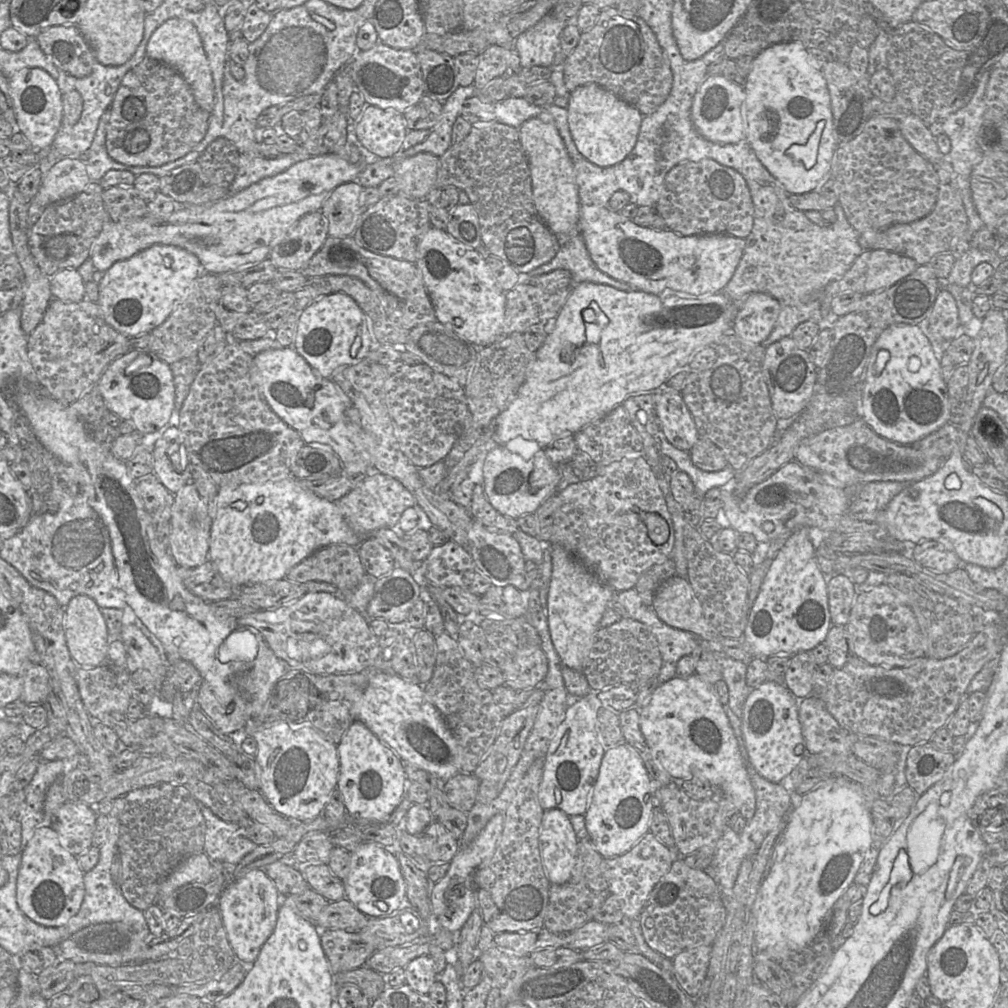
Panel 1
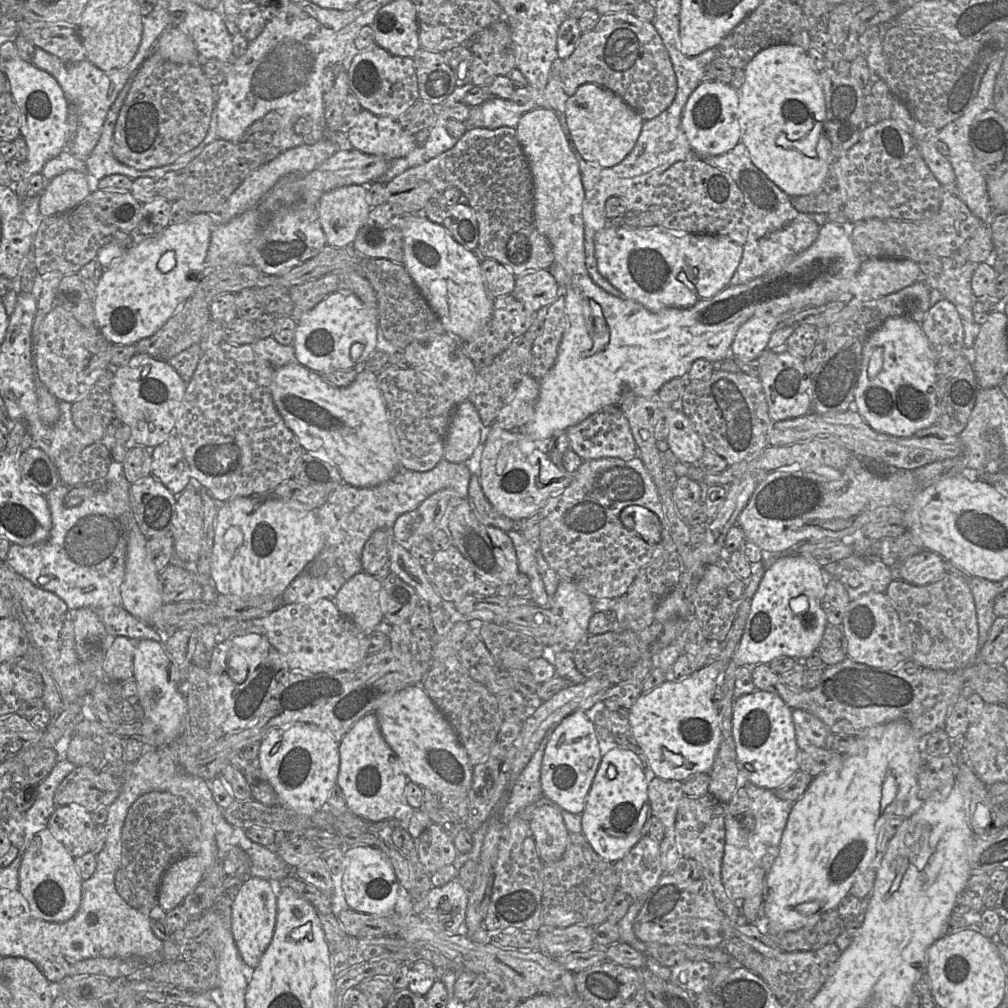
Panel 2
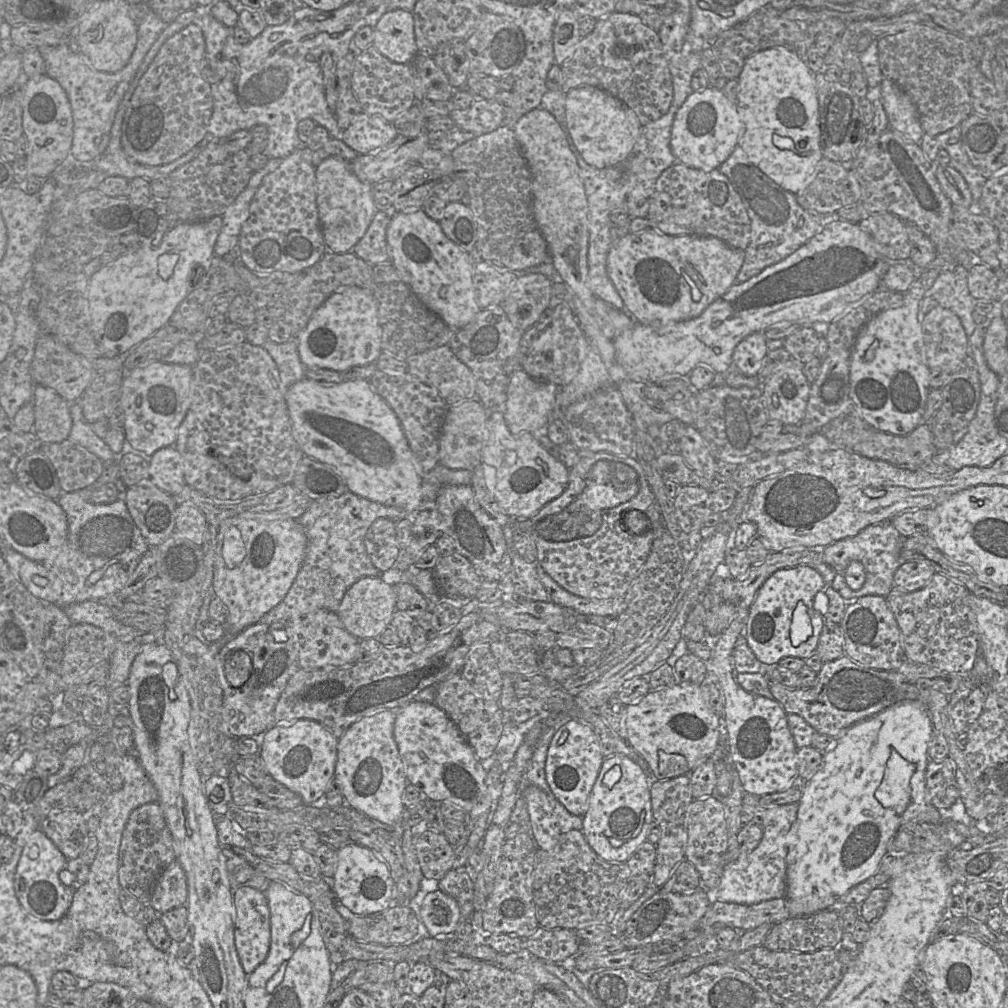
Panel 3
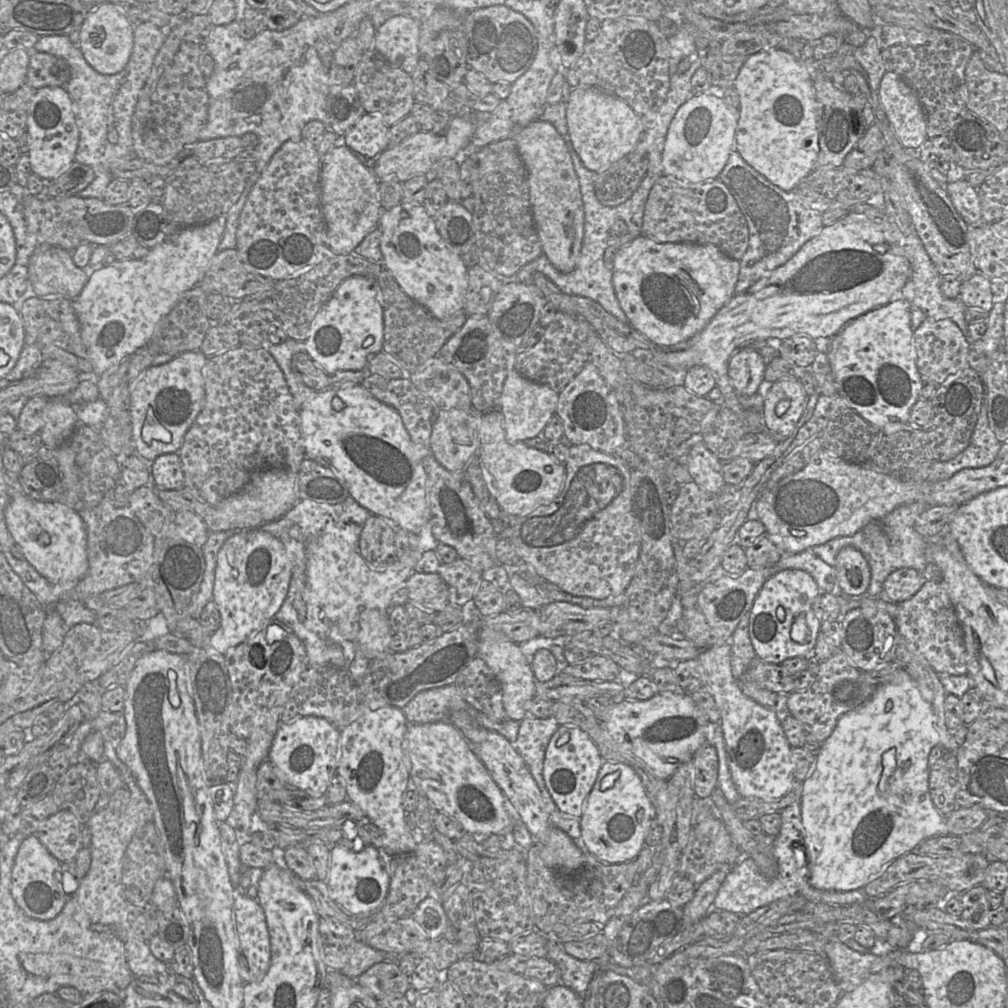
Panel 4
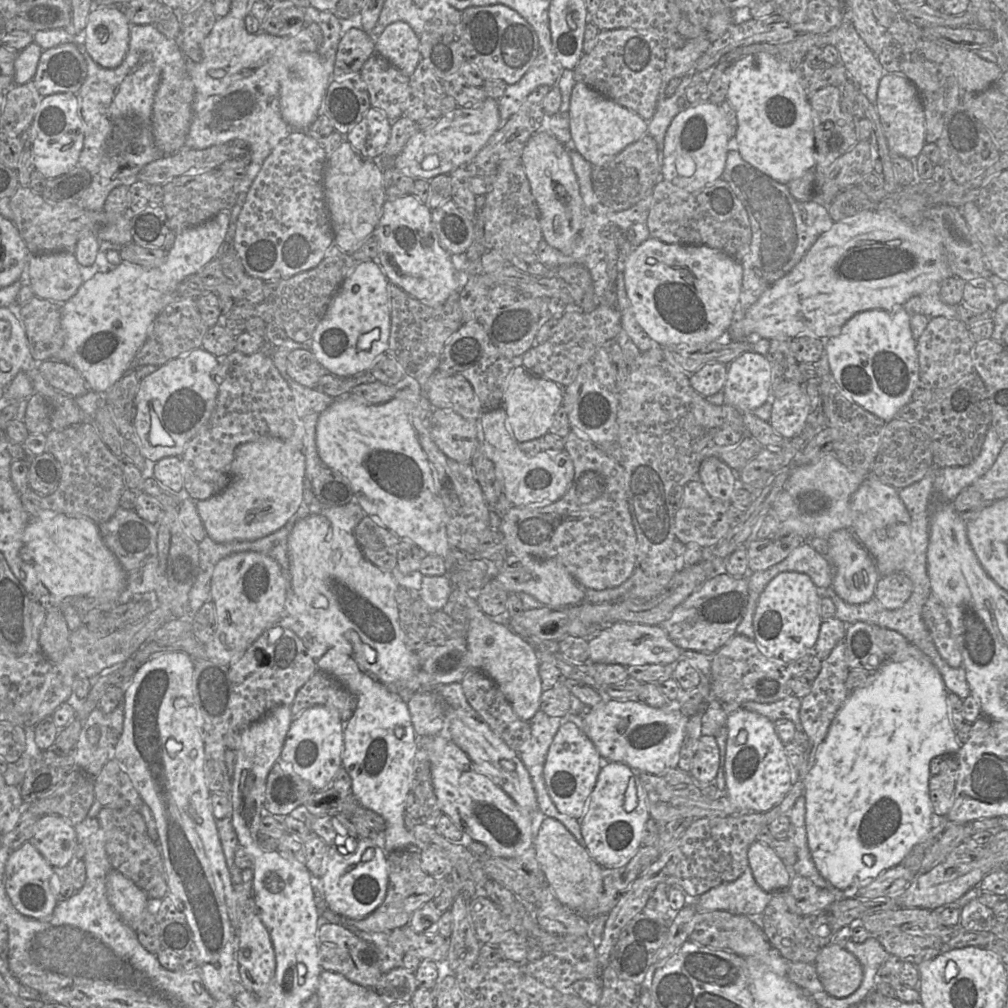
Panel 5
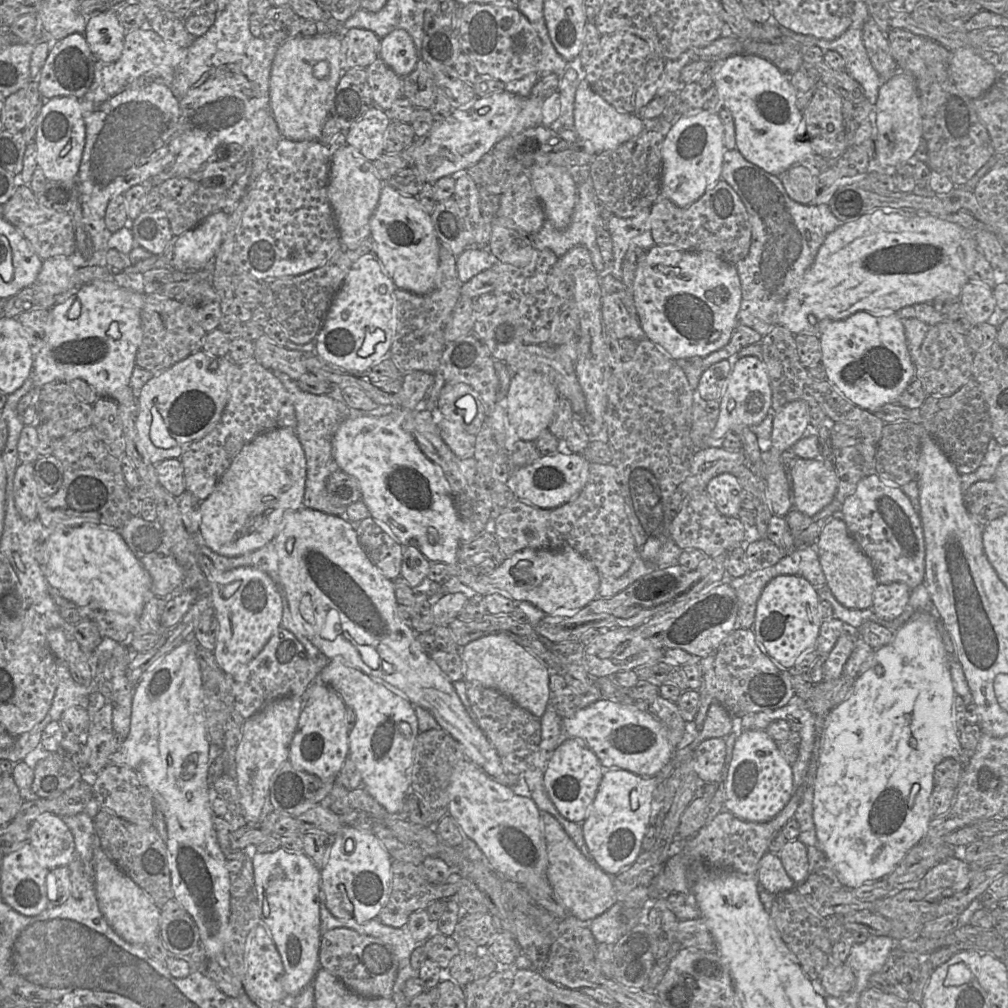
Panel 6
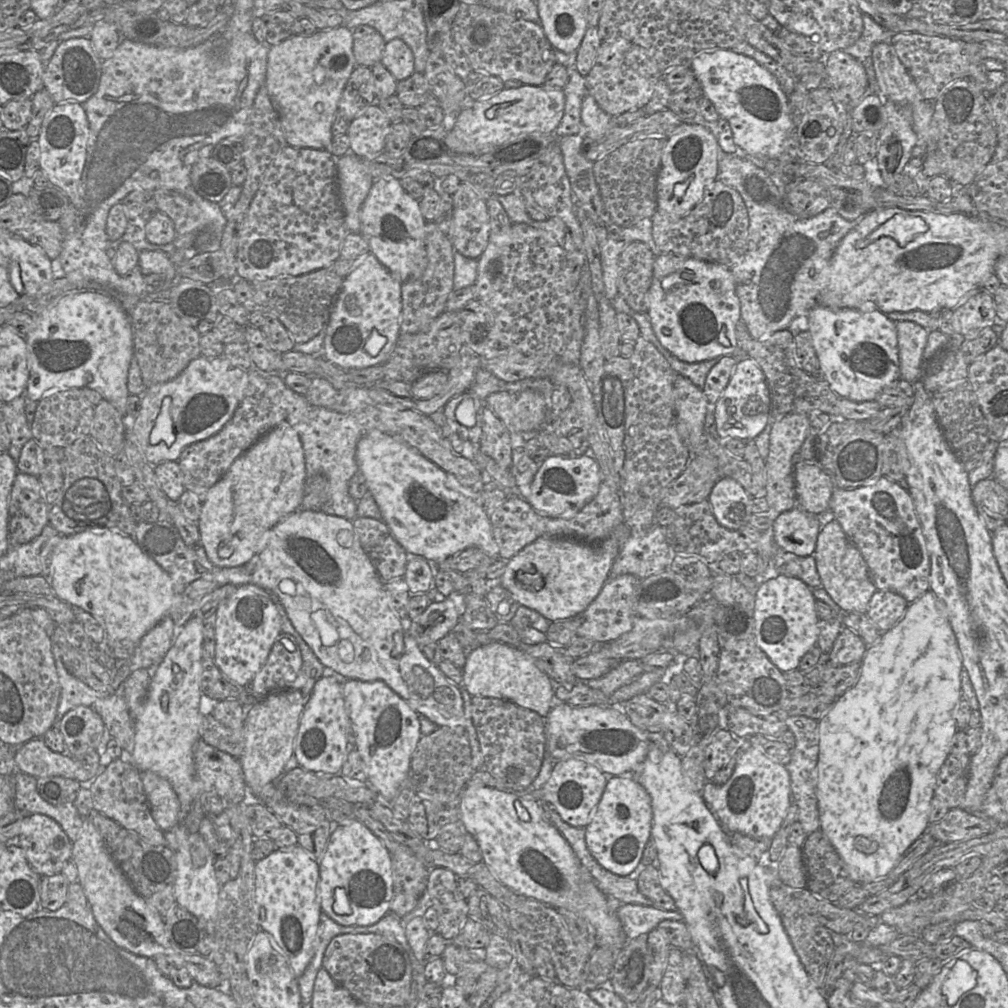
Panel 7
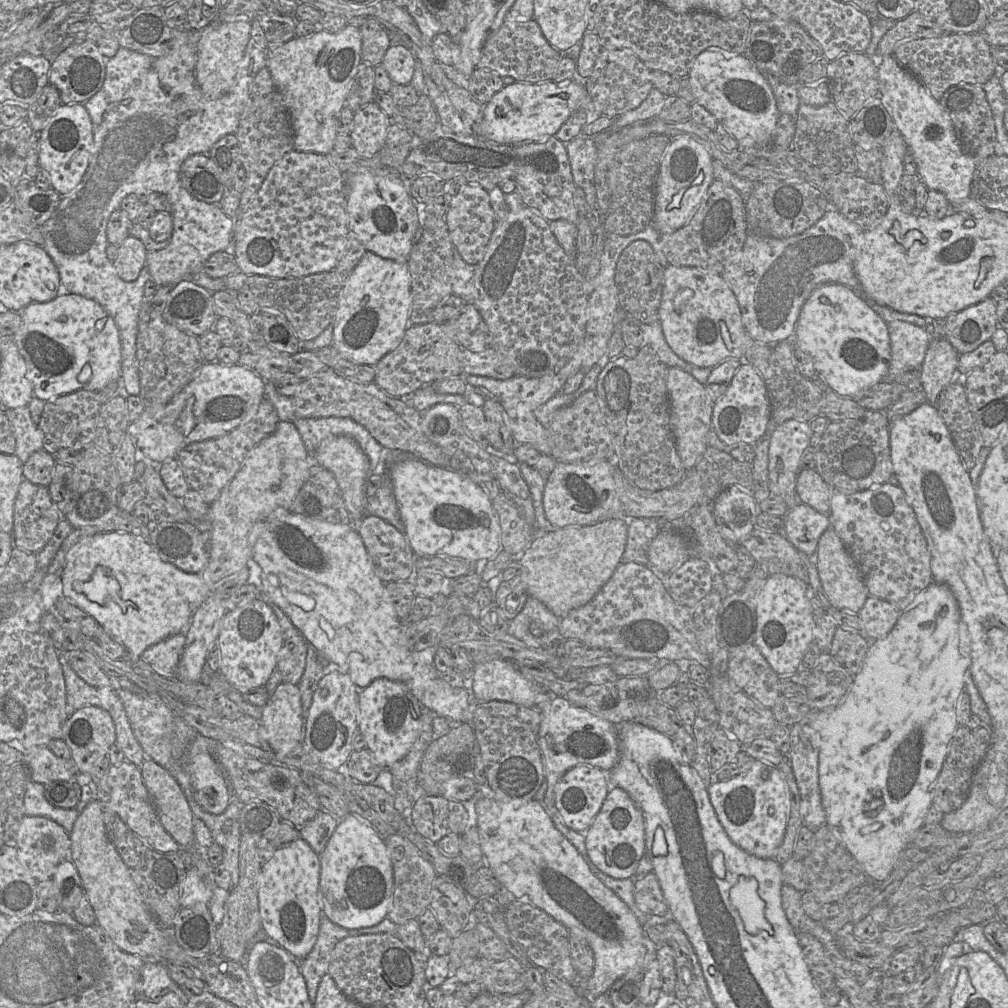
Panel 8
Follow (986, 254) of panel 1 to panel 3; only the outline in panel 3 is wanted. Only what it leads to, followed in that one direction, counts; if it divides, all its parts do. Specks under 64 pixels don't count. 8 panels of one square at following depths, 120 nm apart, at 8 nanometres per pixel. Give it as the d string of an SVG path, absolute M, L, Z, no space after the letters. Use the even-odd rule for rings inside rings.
M943 271L927 291L927 295L959 317L968 337L973 334L976 328L973 311L977 300L969 291L967 278L957 276L952 271Z

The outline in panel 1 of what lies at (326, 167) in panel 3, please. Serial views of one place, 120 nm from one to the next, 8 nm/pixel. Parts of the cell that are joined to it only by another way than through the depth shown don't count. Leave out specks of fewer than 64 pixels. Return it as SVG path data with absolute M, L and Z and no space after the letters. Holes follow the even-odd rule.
M347 182L336 187L323 202L321 213L327 219L329 236L353 236L364 211L359 204L362 190L359 183Z

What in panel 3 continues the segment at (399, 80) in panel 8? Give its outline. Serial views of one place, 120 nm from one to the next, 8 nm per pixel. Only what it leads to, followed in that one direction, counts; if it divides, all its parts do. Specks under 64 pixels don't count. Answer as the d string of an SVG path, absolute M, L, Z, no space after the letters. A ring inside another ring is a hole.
M395 9L386 12L373 30L372 45L391 61L409 64L418 53L411 11Z

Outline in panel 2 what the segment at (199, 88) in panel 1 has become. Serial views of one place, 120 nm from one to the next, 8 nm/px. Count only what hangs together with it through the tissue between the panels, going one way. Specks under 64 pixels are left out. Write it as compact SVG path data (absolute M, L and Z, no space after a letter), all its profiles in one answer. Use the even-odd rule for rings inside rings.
M170 27L157 40L153 52L177 64L202 64L196 46L180 27Z

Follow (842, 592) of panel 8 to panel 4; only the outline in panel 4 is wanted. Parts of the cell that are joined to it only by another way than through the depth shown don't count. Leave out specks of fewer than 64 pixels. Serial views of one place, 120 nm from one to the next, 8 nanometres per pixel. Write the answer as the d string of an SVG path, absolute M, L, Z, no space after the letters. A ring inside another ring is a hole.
M843 547L836 556L838 587L847 595L866 593L871 571L866 557L861 551L852 547Z

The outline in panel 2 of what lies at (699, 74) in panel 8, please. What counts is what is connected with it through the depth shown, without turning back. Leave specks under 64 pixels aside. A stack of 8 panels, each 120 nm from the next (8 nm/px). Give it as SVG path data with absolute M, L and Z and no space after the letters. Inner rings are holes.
M779 44L770 46L758 54L747 64L744 69L745 80L739 90L738 121L740 124L740 142L742 142L749 151L752 163L759 168L766 176L773 181L788 196L801 196L813 193L823 183L829 166L835 157L831 153L831 143L825 132L826 106L824 93L820 84L819 75L810 61L807 52L803 49L790 44Z

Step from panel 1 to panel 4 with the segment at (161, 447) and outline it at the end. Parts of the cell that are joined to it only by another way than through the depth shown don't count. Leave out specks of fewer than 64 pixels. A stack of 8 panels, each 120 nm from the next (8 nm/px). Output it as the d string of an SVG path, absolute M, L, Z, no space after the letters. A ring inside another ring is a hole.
M167 453L153 460L151 482L157 488L179 490L185 486L185 477L178 453Z

